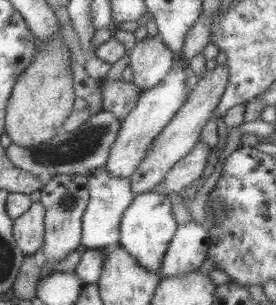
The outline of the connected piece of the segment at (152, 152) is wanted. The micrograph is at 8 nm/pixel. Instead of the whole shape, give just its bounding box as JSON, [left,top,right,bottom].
[129,64,228,195]

